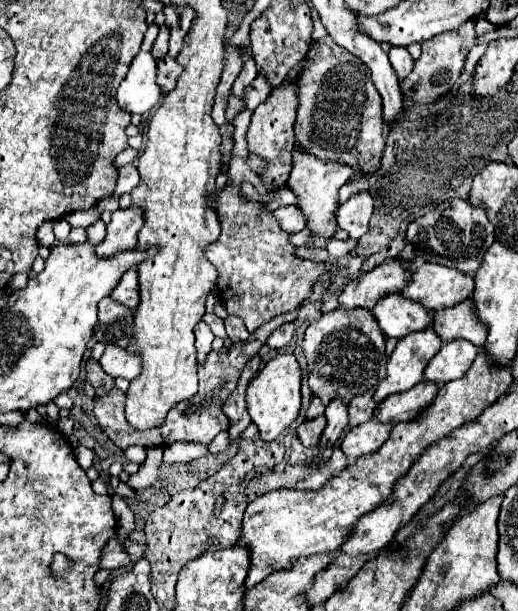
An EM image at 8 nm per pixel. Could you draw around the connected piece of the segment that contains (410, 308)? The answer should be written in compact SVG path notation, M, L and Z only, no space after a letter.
M389 295L377 303L373 315L387 337L401 339L413 331L423 331L431 325L431 315L425 307L403 295Z

